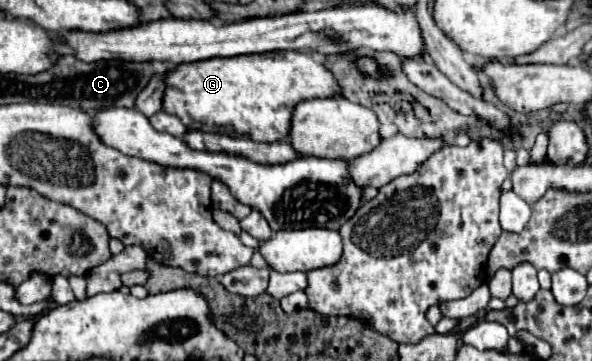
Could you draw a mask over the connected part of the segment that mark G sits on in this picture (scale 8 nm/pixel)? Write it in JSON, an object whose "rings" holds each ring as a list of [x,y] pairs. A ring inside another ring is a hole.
{"rings":[[[278,50],[266,54],[246,54],[232,58],[208,58],[190,64],[178,64],[164,74],[164,102],[162,110],[178,116],[188,130],[204,130],[218,134],[232,134],[252,138],[256,142],[278,142],[290,132],[292,108],[308,98],[328,98],[338,92],[332,74],[318,64],[310,54],[296,50]]]}

